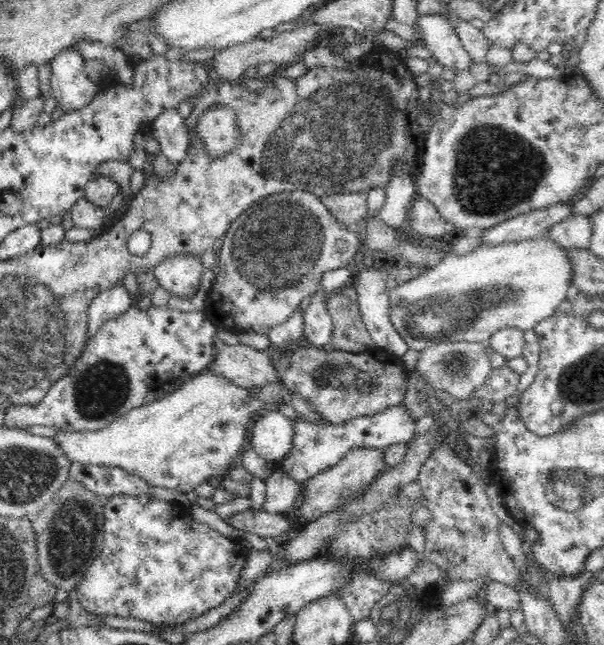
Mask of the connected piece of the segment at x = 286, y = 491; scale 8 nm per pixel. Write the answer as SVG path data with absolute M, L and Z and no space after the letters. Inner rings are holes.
M276 468L265 480L265 502L261 510L268 514L284 513L301 500L302 482L296 482L289 474Z

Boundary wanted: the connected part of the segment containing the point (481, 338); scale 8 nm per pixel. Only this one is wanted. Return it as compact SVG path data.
M526 239L496 245L480 245L464 255L446 253L436 266L419 271L414 278L389 289L390 319L410 350L426 344L476 342L486 344L498 331L513 327L522 331L535 329L536 324L555 314L560 304L573 294L572 271L566 248L553 240Z

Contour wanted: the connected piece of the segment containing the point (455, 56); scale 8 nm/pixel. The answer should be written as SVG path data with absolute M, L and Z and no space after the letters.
M420 15L417 25L421 28L426 47L444 68L459 73L472 66L473 58L466 52L446 15Z

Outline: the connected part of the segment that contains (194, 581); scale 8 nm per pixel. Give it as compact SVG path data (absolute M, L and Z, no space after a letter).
M114 495L106 500L103 506L104 515L104 542L100 549L100 554L89 565L87 572L84 572L82 581L77 585L77 600L80 601L81 607L89 613L95 614L99 619L104 616L122 616L122 618L138 618L148 621L155 625L165 624L182 624L192 618L196 618L210 610L220 606L226 598L237 592L238 582L240 582L240 572L243 570L243 561L240 560L239 553L236 551L236 542L218 531L214 531L205 523L198 523L187 514L186 510L174 501L162 501L146 495Z

